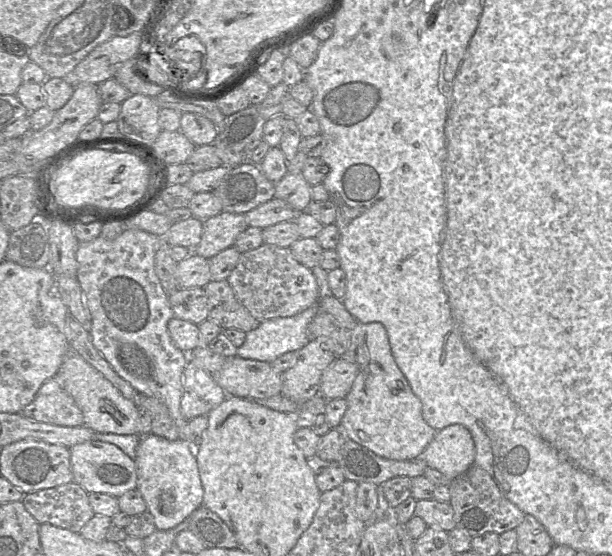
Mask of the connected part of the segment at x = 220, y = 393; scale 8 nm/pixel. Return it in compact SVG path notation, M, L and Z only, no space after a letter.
M190 360L184 370L182 382L181 411L187 420L200 415L207 416L228 396L213 374Z

